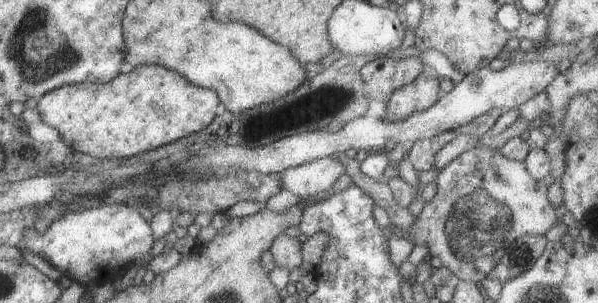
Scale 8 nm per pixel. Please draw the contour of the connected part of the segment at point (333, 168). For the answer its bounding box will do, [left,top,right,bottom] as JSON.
[282,156,346,199]

